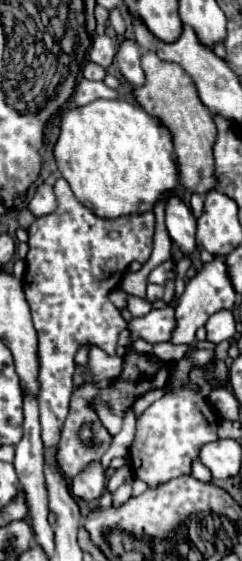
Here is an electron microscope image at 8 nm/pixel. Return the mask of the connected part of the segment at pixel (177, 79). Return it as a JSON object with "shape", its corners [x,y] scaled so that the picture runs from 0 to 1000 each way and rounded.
{"shape":[[[599,93],[583,100],[583,118],[599,128],[599,153],[558,160],[566,182],[607,203],[649,210],[707,235],[748,328],[798,346],[855,346],[897,332],[880,292],[880,257],[897,250],[897,225],[880,217],[872,200],[831,185],[789,135],[740,114],[674,111],[649,103],[640,93]]]}

